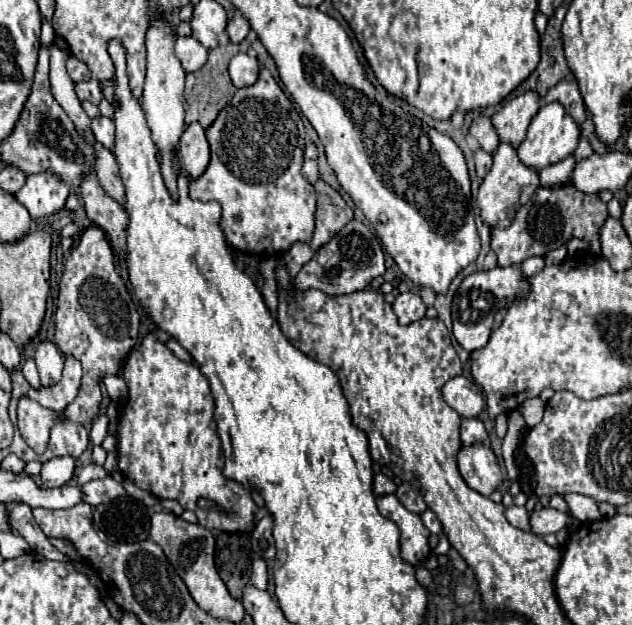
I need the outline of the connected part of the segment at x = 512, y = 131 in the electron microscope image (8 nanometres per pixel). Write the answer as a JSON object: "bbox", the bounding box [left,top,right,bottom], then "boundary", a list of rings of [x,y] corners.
{"bbox":[492,91,538,147],"boundary":[[[534,91],[506,101],[502,109],[492,115],[492,125],[500,141],[518,147],[524,141],[526,129],[532,117],[538,113],[538,109],[538,95]]]}

